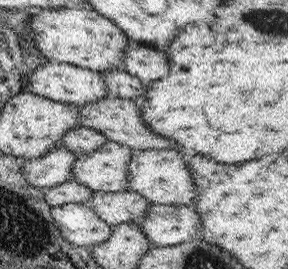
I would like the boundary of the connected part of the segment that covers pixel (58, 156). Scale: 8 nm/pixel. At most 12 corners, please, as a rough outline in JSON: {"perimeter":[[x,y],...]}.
{"perimeter":[[54,148],[23,162],[31,186],[51,188],[71,178],[77,153]]}

